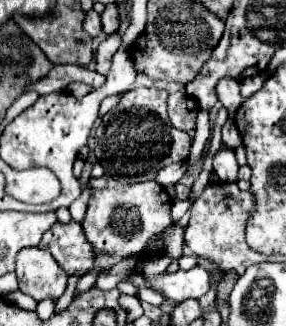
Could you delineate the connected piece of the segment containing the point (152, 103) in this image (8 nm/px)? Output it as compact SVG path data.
M154 86L134 88L124 92L120 104L114 106L106 116L102 116L94 138L94 154L104 172L110 174L114 180L126 184L154 180L160 168L186 160L192 138L188 132L182 132L170 124L166 98L168 90L160 90Z

